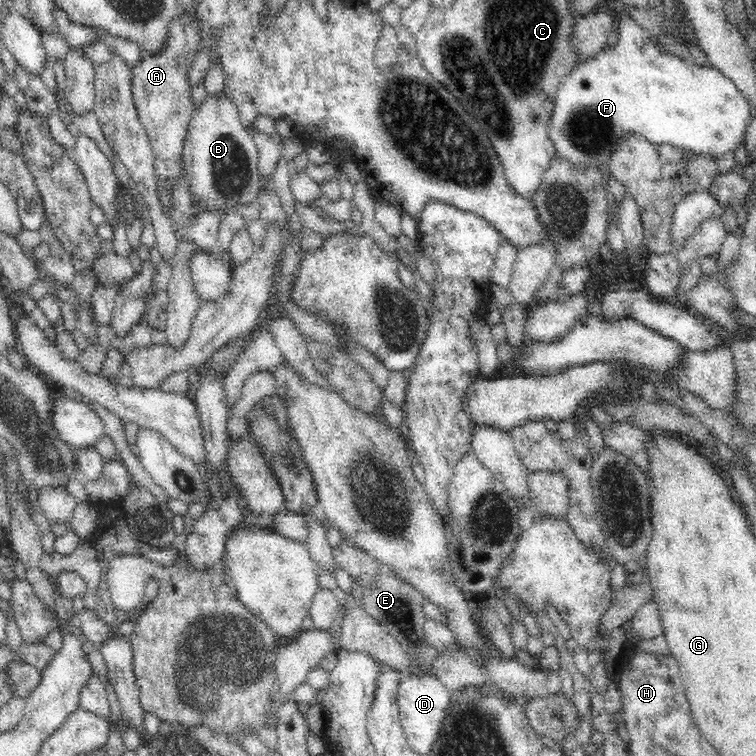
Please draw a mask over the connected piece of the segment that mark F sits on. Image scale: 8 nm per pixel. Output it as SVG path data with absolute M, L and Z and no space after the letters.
M623 14L619 28L619 39L614 46L606 46L593 57L587 57L584 62L581 62L582 64L580 64L578 68L574 68L574 72L570 72L570 76L564 79L559 86L557 97L555 98L554 114L551 118L549 130L550 138L553 140L557 156L565 156L565 158L576 166L578 166L578 164L584 164L585 166L595 164L595 166L600 169L600 166L608 163L612 148L616 148L616 144L618 144L620 136L622 136L622 134L626 134L626 132L634 132L654 144L670 144L676 147L676 149L688 150L696 155L708 156L708 158L712 158L716 161L716 158L726 156L728 152L736 152L742 142L746 140L748 126L750 126L753 116L751 113L750 100L748 100L748 98L746 98L742 92L738 90L734 81L726 78L726 76L724 76L724 74L716 68L698 66L686 57L681 58L680 56L677 57L676 55L670 55L670 52L662 53L662 51L654 45L654 41L650 41L648 31L643 29L627 14Z

